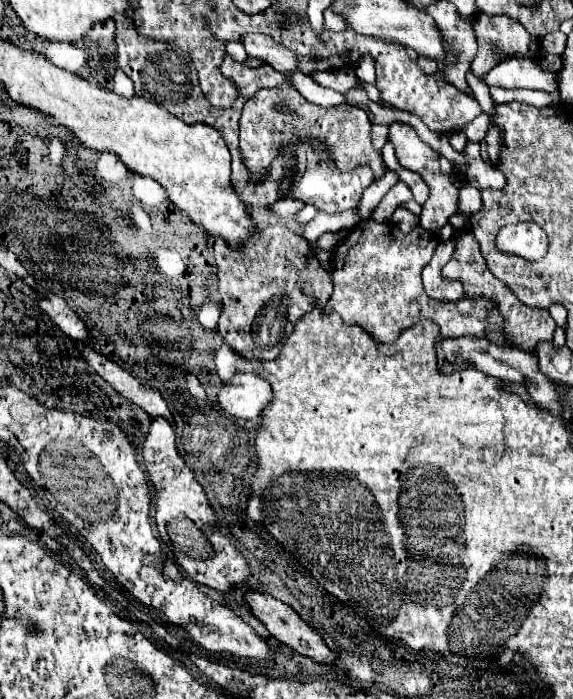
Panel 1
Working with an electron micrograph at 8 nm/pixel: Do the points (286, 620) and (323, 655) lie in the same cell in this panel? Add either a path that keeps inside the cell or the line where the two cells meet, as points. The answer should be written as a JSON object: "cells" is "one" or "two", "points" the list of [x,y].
{"cells":"one","points":[[305,633]]}

